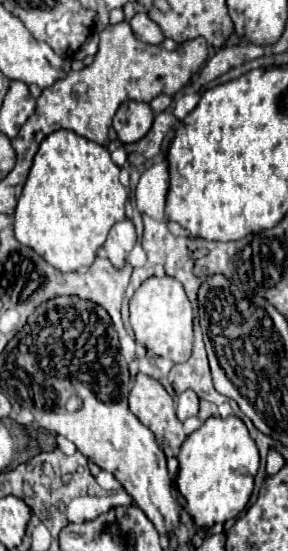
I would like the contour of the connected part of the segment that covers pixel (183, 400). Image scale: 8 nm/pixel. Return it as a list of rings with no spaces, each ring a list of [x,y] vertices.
[[[184,391],[178,395],[178,419],[184,421],[188,417],[198,415],[198,395],[194,391]]]

